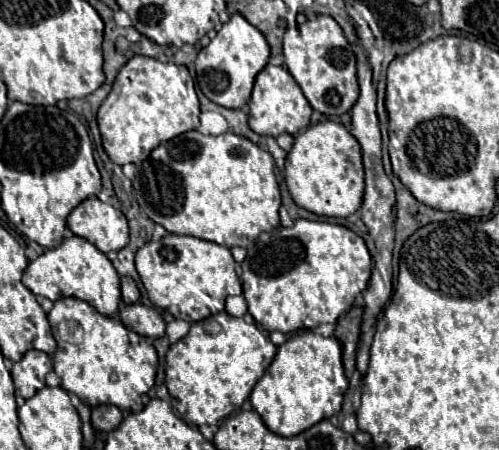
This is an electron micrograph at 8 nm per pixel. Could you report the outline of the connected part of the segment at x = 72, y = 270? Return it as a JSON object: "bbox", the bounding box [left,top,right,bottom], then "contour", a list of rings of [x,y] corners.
{"bbox":[23,236,121,316],"contour":[[[71,236],[63,240],[57,248],[45,250],[39,258],[29,262],[25,274],[23,274],[23,284],[37,296],[45,296],[49,300],[59,300],[59,298],[79,298],[89,302],[97,312],[105,316],[117,314],[119,300],[121,300],[121,286],[119,286],[119,274],[115,272],[113,264],[107,260],[107,256],[97,250],[91,242],[79,236]]]}

